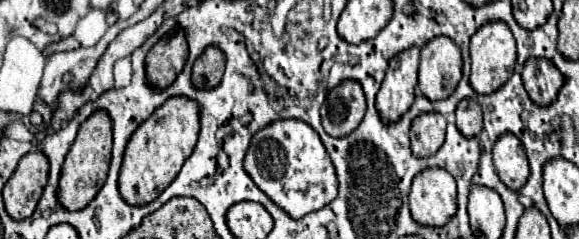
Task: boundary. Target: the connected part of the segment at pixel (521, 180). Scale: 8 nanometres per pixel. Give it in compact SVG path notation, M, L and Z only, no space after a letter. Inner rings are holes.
M505 134L493 144L493 162L507 188L519 190L525 186L529 178L529 162L521 142L513 134Z

